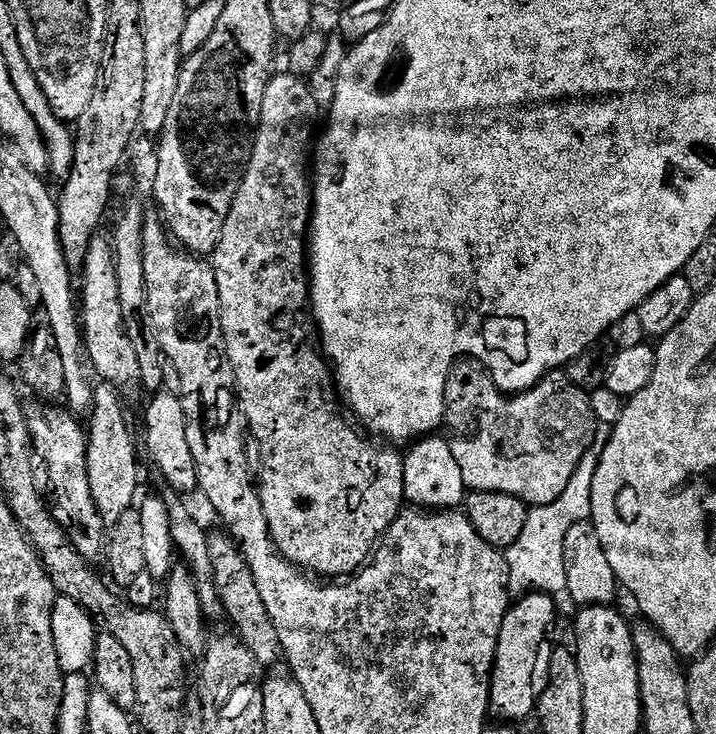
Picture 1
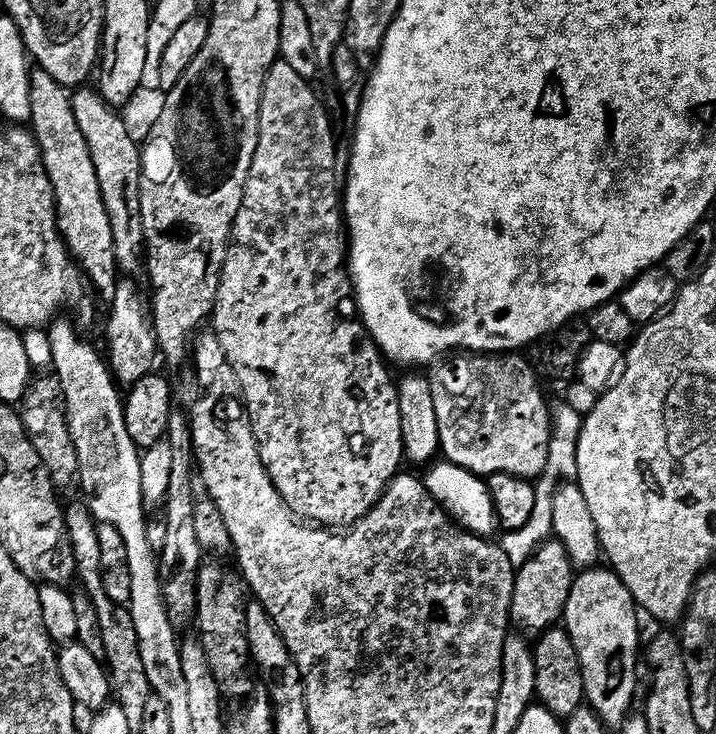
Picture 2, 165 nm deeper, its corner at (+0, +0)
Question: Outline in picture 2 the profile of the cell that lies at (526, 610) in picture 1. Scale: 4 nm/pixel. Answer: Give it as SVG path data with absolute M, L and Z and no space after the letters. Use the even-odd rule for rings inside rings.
M549 538L525 564L519 565L512 595L511 623L521 633L539 634L563 621L566 602L574 579L574 569L560 541ZM533 632L533 633L532 633Z

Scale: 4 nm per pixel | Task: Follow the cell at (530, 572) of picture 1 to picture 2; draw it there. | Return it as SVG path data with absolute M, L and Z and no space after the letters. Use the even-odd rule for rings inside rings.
M560 402L560 405L551 409L552 413L552 437L548 443L548 465L543 476L535 481L536 501L534 502L534 514L530 514L526 526L522 526L522 530L514 530L513 532L504 532L499 545L506 554L506 558L510 558L510 562L514 565L525 564L525 562L544 545L552 536L552 527L554 526L554 494L556 489L560 487L562 482L572 482L576 480L576 471L578 470L578 462L576 461L576 447L578 446L578 438L582 434L582 426L584 425L584 417L579 416L571 406L566 402Z

